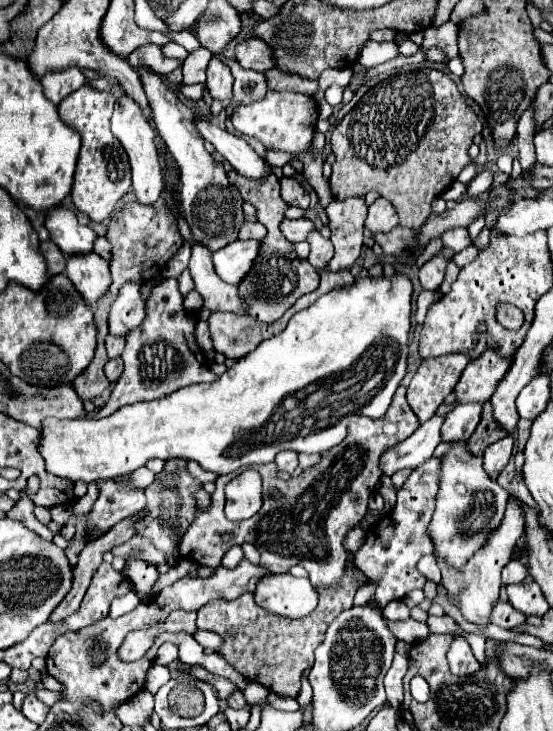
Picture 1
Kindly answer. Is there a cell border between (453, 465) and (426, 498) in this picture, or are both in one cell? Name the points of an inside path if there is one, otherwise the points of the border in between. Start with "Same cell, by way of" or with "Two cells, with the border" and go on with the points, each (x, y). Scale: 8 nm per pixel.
Two cells, with the border (434, 553), (435, 548), (427, 535), (427, 527), (436, 509), (437, 495), (439, 495), (440, 489), (440, 476), (443, 468), (442, 458)

